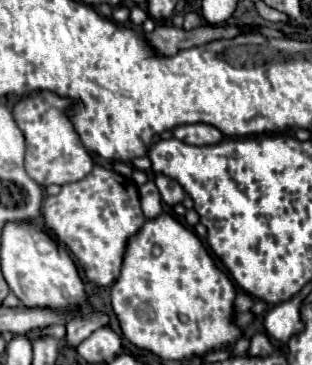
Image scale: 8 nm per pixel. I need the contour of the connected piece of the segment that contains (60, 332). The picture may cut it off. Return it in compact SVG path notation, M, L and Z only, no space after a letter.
M56 324L56 326L42 328L42 330L32 330L28 336L34 338L34 336L38 336L38 334L50 334L50 336L54 336L54 338L58 338L58 340L64 340L64 338L66 338L66 326L64 326L64 324Z

